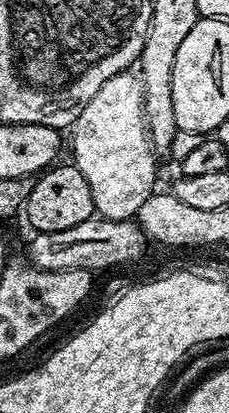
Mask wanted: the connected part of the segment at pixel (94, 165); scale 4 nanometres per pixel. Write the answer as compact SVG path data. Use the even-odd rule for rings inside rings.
M134 72L118 73L89 99L76 119L69 145L75 148L73 163L85 175L98 216L109 221L129 221L138 214L141 203L156 192L155 160L143 114L143 83Z

